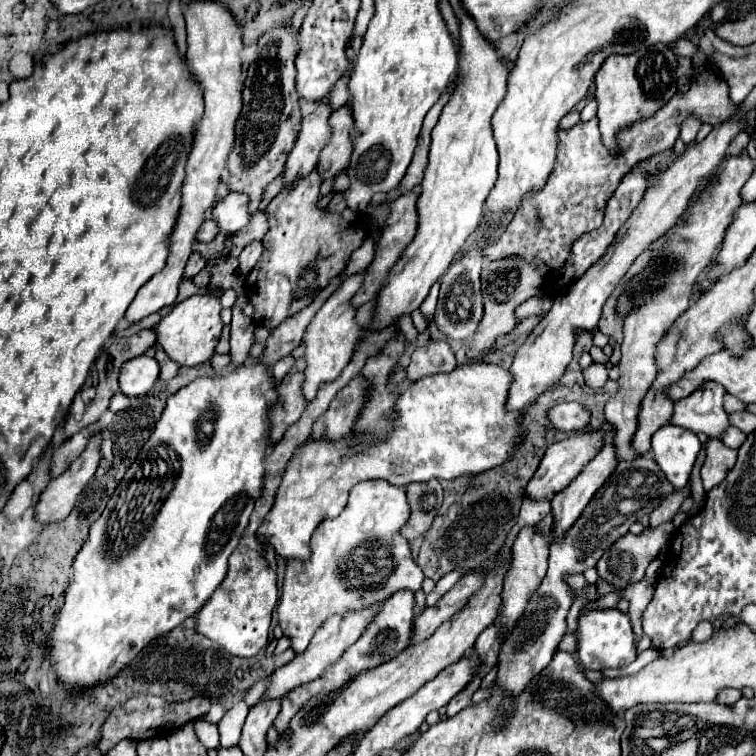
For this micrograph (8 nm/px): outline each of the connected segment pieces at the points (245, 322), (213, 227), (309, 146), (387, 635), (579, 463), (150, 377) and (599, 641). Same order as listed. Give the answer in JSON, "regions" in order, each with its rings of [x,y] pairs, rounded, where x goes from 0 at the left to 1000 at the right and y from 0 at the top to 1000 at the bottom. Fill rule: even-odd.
{"regions":[[[[323,388],[315,390],[310,406],[307,406],[307,427],[304,427],[304,472],[307,472],[307,483],[315,485],[320,480],[325,480],[331,459],[336,456],[336,422],[325,419],[320,414],[320,406],[328,401],[328,396],[323,393]]],[[[275,290],[275,292],[270,292],[267,295],[267,300],[265,300],[265,306],[262,306],[262,319],[265,321],[278,321],[286,311],[288,311],[288,298],[286,298],[286,292],[283,290]]],[[[423,136],[415,149],[402,155],[397,181],[392,184],[392,192],[384,200],[376,221],[378,245],[384,245],[392,234],[402,234],[413,224],[418,224],[423,200],[434,189],[434,181],[439,181],[439,168],[434,163],[437,152],[439,152],[439,142],[434,136]]],[[[524,782],[519,790],[511,792],[508,803],[503,806],[503,811],[497,813],[497,819],[484,829],[484,835],[479,837],[479,843],[452,866],[452,872],[434,882],[431,890],[426,890],[423,898],[418,901],[410,901],[405,906],[397,906],[386,914],[381,914],[370,930],[373,930],[373,938],[362,954],[362,962],[370,972],[376,972],[376,967],[381,964],[384,959],[384,951],[397,940],[397,935],[402,935],[402,930],[415,922],[415,919],[423,919],[423,917],[447,917],[450,911],[460,909],[460,901],[468,901],[468,896],[474,896],[476,890],[484,890],[487,885],[495,885],[500,880],[505,880],[508,874],[516,874],[524,864],[534,861],[542,848],[545,848],[545,837],[548,837],[548,784],[545,782]]],[[[802,560],[799,567],[794,567],[791,573],[778,573],[778,575],[759,575],[759,578],[751,578],[741,586],[733,586],[722,594],[722,602],[717,604],[714,610],[714,618],[712,623],[706,626],[706,631],[701,634],[696,649],[693,649],[693,660],[698,663],[730,663],[730,657],[735,652],[741,652],[743,647],[751,644],[751,639],[767,626],[767,620],[794,597],[794,583],[796,583],[796,575],[802,570],[807,570],[810,562]]],[[[185,470],[161,483],[159,491],[159,515],[167,525],[188,525],[196,522],[204,507],[209,504],[212,483],[204,472]]],[[[778,806],[767,808],[765,829],[762,829],[762,848],[765,848],[765,872],[772,885],[799,888],[799,885],[825,885],[841,872],[841,851],[839,837],[833,829],[833,819],[828,811],[817,806]]]]}

